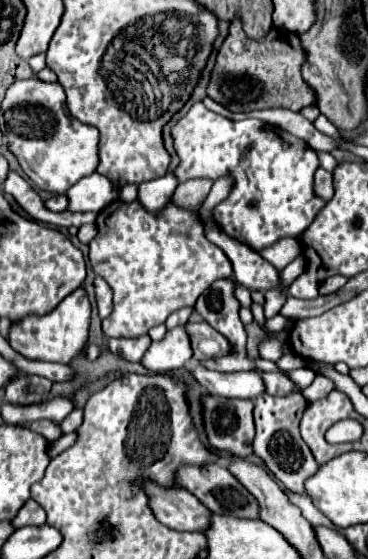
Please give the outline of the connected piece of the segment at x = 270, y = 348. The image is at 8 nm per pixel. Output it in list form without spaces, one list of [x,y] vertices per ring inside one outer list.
[[[266,340],[260,344],[260,356],[264,360],[272,360],[272,362],[278,362],[280,356],[282,356],[282,342],[278,340]]]

